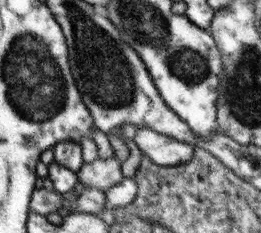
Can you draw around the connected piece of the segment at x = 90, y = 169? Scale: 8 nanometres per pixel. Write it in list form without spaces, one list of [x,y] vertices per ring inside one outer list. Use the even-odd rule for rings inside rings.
[[[114,151],[113,159],[103,160],[97,157],[91,164],[84,164],[77,177],[83,187],[95,187],[105,192],[120,183],[124,175],[122,165],[115,157]]]

